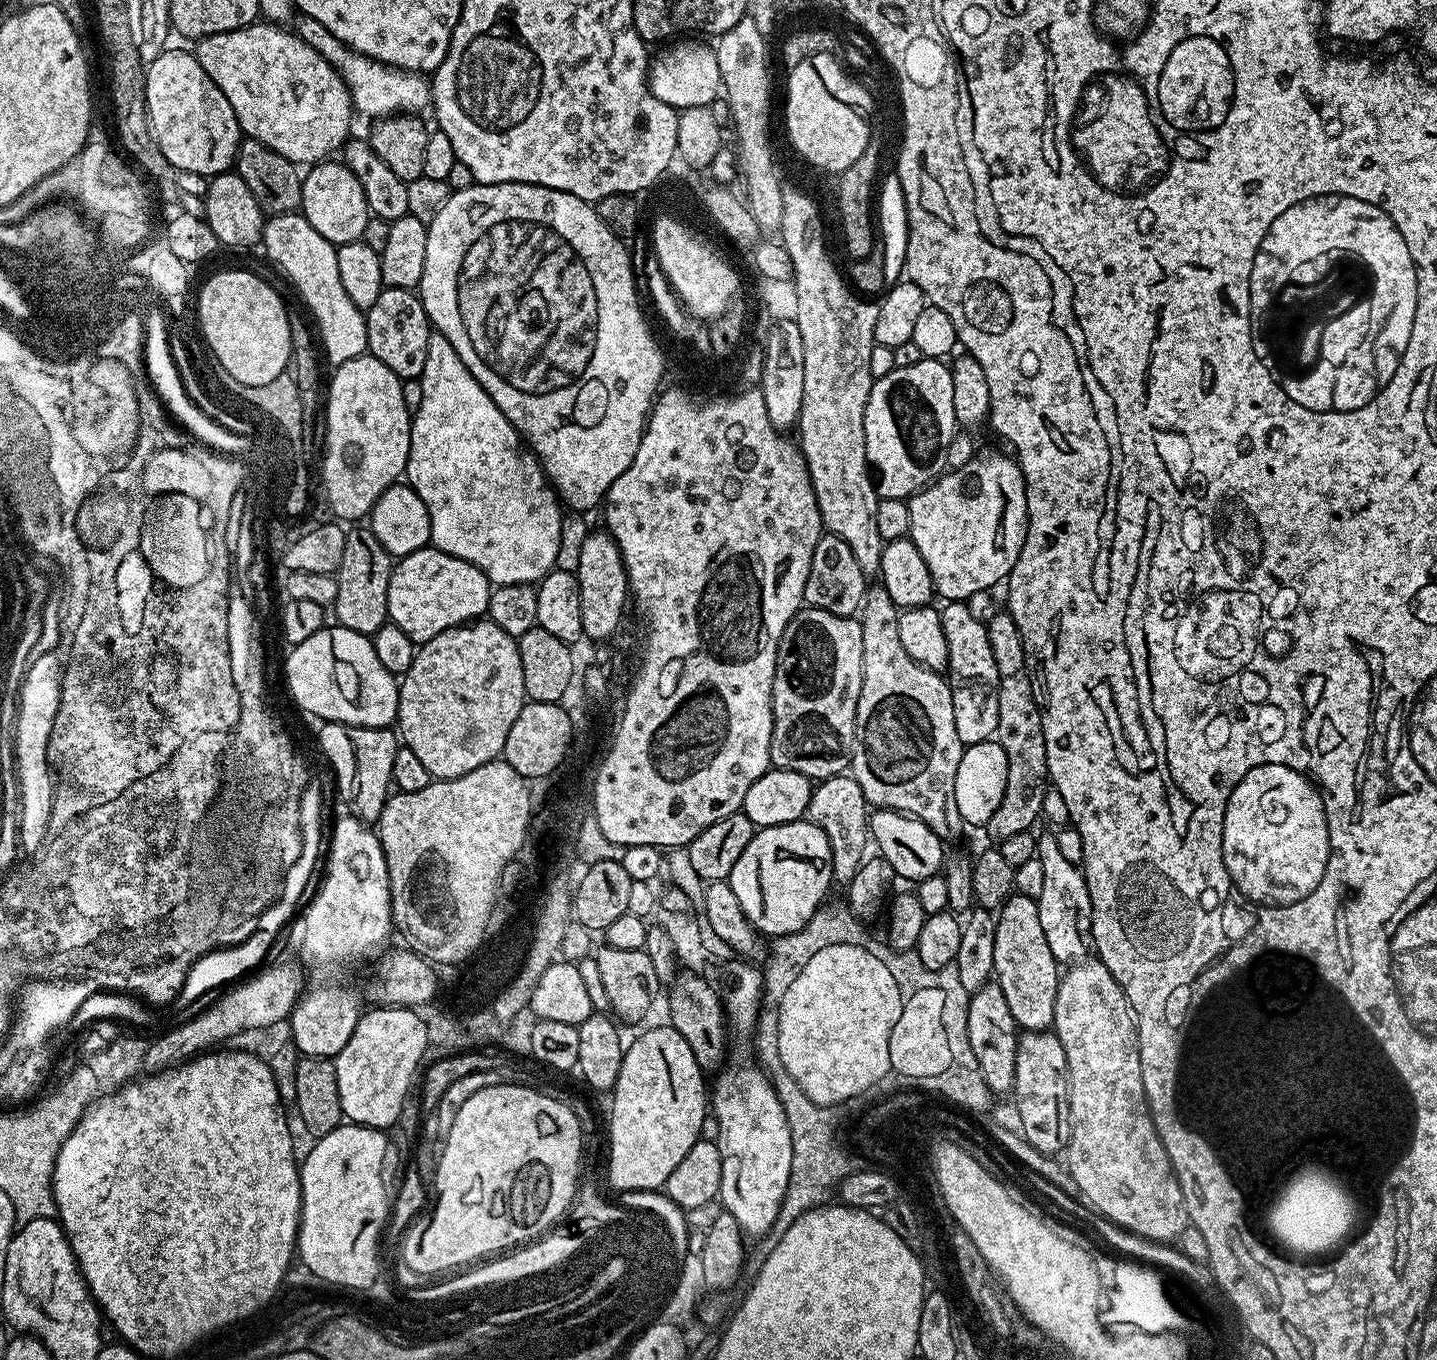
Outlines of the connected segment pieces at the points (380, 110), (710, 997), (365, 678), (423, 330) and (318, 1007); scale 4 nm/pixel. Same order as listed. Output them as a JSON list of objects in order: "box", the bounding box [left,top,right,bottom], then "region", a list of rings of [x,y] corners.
[{"box":[294,14,432,118],"region":[[[303,14],[295,17],[294,31],[335,66],[336,73],[346,82],[352,107],[359,115],[361,112],[364,116],[372,116],[371,118],[383,118],[397,114],[420,114],[423,113],[423,108],[427,109],[431,105],[432,85],[421,73],[404,72],[400,68],[391,68],[389,64],[371,60],[369,56],[363,56],[334,38],[334,34],[330,34],[330,30],[322,26],[322,22]]]},{"box":[667,970,730,1073],"region":[[[680,970],[667,992],[667,1023],[674,1030],[678,1030],[678,1034],[682,1034],[682,1038],[686,1038],[686,1046],[690,1046],[690,1050],[694,1054],[694,1062],[698,1062],[701,1072],[715,1073],[725,1063],[725,1061],[723,1062],[724,1047],[727,1046],[728,1039],[730,1039],[729,1033],[726,1031],[724,1003],[717,985],[707,981],[706,978],[700,978],[696,973]]]},{"box":[284,626,400,728],"region":[[[326,626],[289,652],[284,664],[288,692],[293,702],[317,716],[317,721],[363,728],[386,728],[397,723],[400,685],[397,677],[378,662],[369,637],[349,628]]]},{"box":[364,287,434,381],"region":[[[384,287],[374,306],[367,308],[364,321],[370,355],[385,364],[401,381],[419,380],[422,366],[426,366],[426,342],[430,342],[434,331],[419,295],[411,288]]]},{"box":[290,814,394,1058],"region":[[[345,814],[333,826],[332,845],[326,848],[328,869],[324,881],[304,912],[300,956],[310,979],[290,1017],[291,1040],[301,1057],[335,1058],[342,1046],[350,1042],[362,1007],[355,986],[347,984],[344,975],[363,960],[379,957],[385,951],[388,935],[394,932],[386,858],[379,835],[368,828],[371,827],[365,821],[351,814]]]}]

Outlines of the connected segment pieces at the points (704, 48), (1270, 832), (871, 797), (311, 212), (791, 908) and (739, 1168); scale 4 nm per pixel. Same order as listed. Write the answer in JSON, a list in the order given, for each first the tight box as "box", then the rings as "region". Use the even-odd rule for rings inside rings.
[{"box":[648,38,721,110],"region":[[[680,38],[661,48],[664,49],[657,56],[655,53],[651,57],[648,66],[648,85],[654,98],[666,102],[671,108],[683,110],[709,107],[713,103],[711,100],[716,95],[718,97],[721,95],[718,58],[716,49],[711,43],[701,42],[696,38]]]},{"box":[1222,764,1324,908],"region":[[[1281,764],[1249,767],[1243,774],[1248,780],[1268,780],[1268,784],[1264,784],[1264,804],[1244,807],[1244,812],[1264,812],[1264,820],[1244,820],[1244,828],[1248,828],[1252,836],[1268,836],[1268,844],[1264,844],[1264,848],[1222,848],[1222,854],[1228,852],[1226,870],[1230,874],[1232,885],[1246,900],[1266,908],[1285,908],[1306,898],[1320,886],[1324,869],[1324,840],[1320,840],[1320,832],[1316,832],[1316,828],[1308,828],[1308,808],[1304,808],[1304,800],[1316,800],[1317,789],[1300,772],[1293,772]],[[1284,796],[1292,800],[1292,812],[1288,812],[1288,804],[1280,804]]]},{"box":[850,583,966,842],"region":[[[883,583],[869,587],[864,593],[859,622],[862,626],[862,690],[855,712],[855,750],[850,765],[851,775],[862,787],[863,796],[875,809],[893,809],[922,822],[945,842],[951,842],[965,831],[966,825],[954,802],[954,783],[964,745],[954,724],[951,683],[939,672],[923,667],[910,658],[899,637],[900,610],[884,589]]]},{"box":[300,158,370,245],"region":[[[329,158],[319,164],[311,165],[303,177],[302,202],[300,208],[306,222],[334,245],[354,242],[363,237],[370,219],[366,194],[362,192],[362,182],[343,162]]]},{"box":[727,818,833,938],"region":[[[807,818],[782,826],[761,828],[753,836],[750,846],[742,850],[742,858],[734,862],[734,870],[729,874],[727,881],[738,897],[746,918],[756,927],[757,932],[765,937],[770,936],[769,938],[797,932],[810,922],[812,915],[825,903],[824,895],[827,894],[828,887],[833,887],[830,842],[824,831]]]},{"box":[710,1060,790,1238],"region":[[[744,1060],[727,1068],[715,1077],[716,1085],[710,1088],[710,1112],[713,1117],[716,1115],[714,1139],[722,1154],[718,1200],[723,1211],[738,1218],[745,1237],[764,1238],[778,1218],[790,1182],[790,1126],[780,1096],[773,1081],[767,1080],[764,1068]]]}]

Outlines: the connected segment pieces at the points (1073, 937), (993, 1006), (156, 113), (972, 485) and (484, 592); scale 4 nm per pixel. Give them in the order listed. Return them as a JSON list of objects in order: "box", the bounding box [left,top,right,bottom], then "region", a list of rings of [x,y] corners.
[{"box":[1035,835,1092,966],"region":[[[1055,835],[1039,837],[1038,858],[1042,862],[1042,894],[1035,899],[1043,933],[1046,934],[1046,943],[1050,946],[1056,963],[1060,966],[1071,966],[1083,961],[1090,952],[1092,939],[1090,890],[1084,880],[1083,871],[1077,865],[1066,862],[1066,857],[1058,851]]]},{"box":[967,980,1018,1096],"region":[[[995,980],[987,981],[971,995],[967,1012],[967,1034],[972,1052],[983,1072],[983,1080],[991,1092],[998,1096],[1002,1092],[1009,1093],[1014,1078],[1018,1027],[1010,1014],[1002,988]]]},{"box":[146,47,242,177],"region":[[[169,47],[152,64],[147,65],[146,102],[148,103],[148,123],[152,125],[152,135],[155,136],[162,154],[181,172],[193,172],[206,177],[217,176],[219,172],[227,172],[235,165],[236,151],[240,149],[242,133],[240,123],[230,106],[226,102],[226,94],[214,86],[210,74],[202,70],[191,51],[179,52]]]},{"box":[908,452,1028,602],"region":[[[992,452],[989,456],[977,454],[966,466],[955,469],[951,475],[939,476],[933,484],[908,497],[910,510],[910,530],[908,536],[918,546],[922,562],[930,570],[932,586],[937,597],[944,602],[968,602],[971,596],[992,588],[1012,572],[1014,562],[1024,545],[1024,535],[1028,529],[1028,507],[1024,475],[1019,463],[1011,455],[999,456]]]},{"box":[388,546,490,645],"region":[[[431,546],[401,556],[395,561],[390,590],[388,591],[388,619],[398,625],[417,645],[425,644],[430,638],[442,634],[442,630],[454,628],[457,624],[467,624],[483,617],[488,610],[490,581],[470,562],[457,556],[440,552]]]}]

